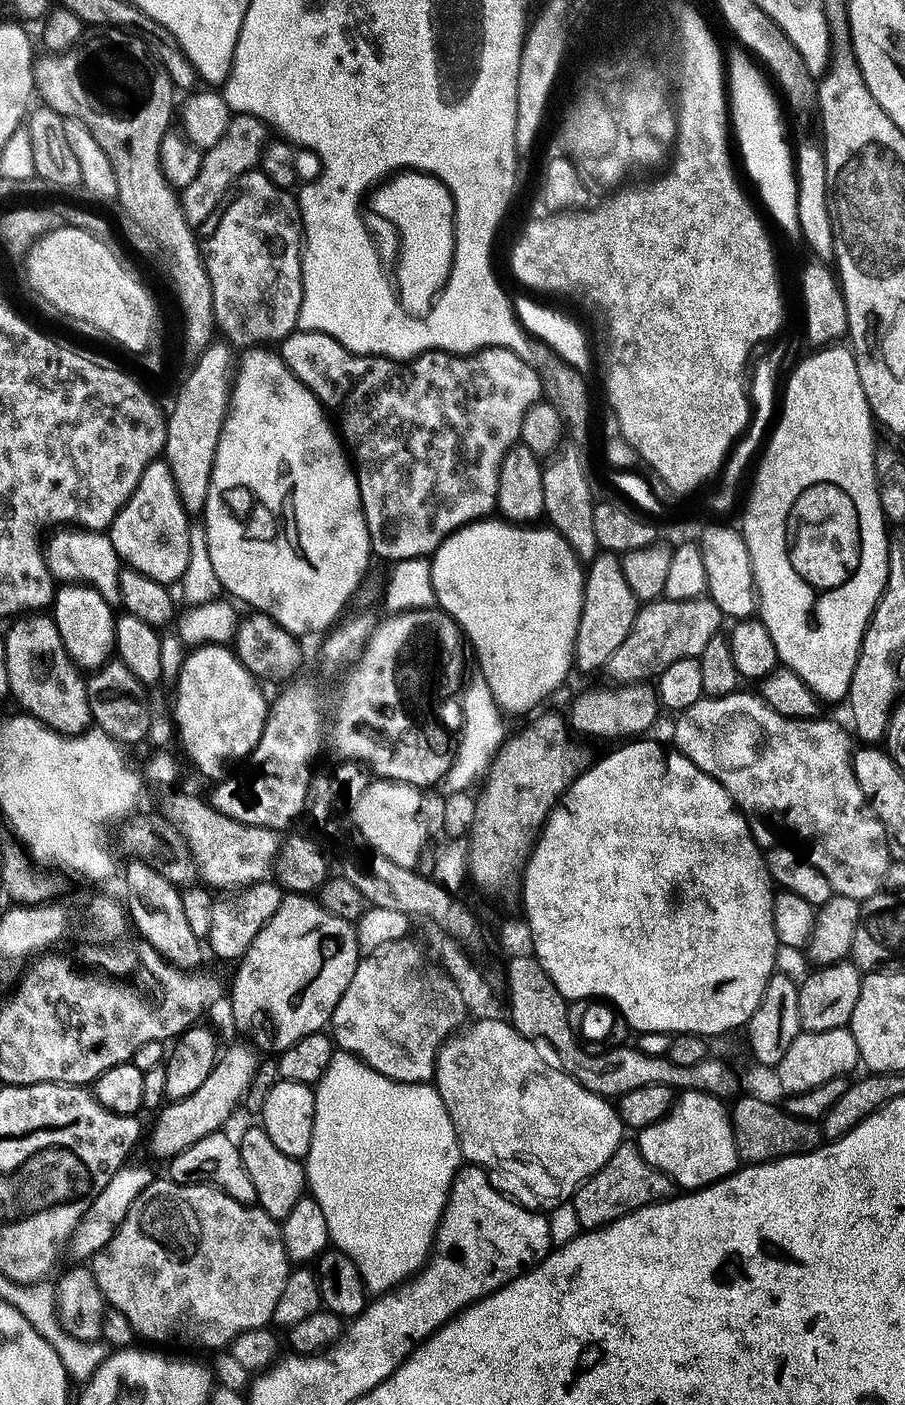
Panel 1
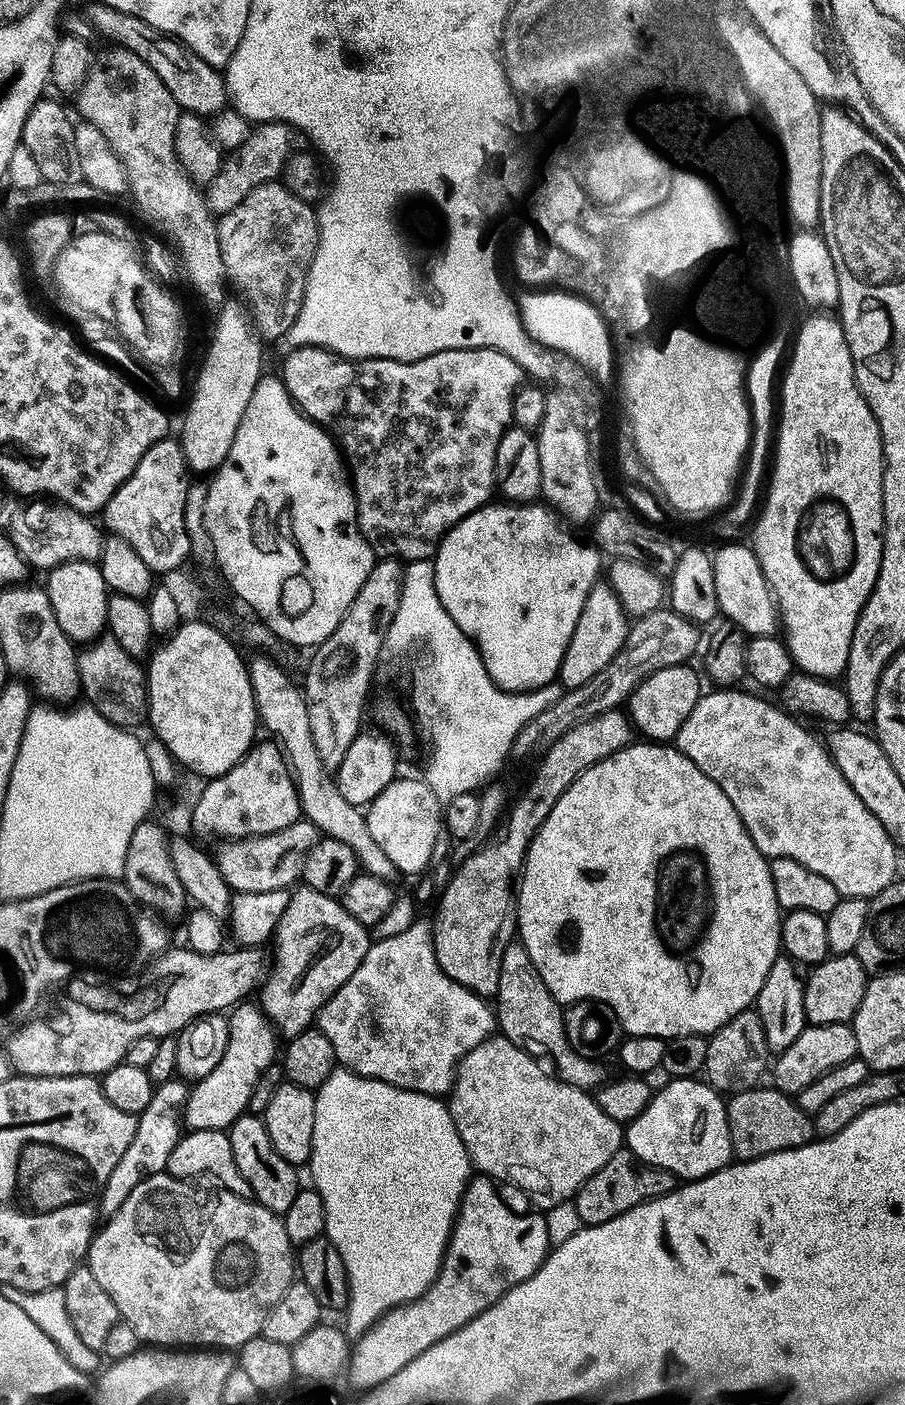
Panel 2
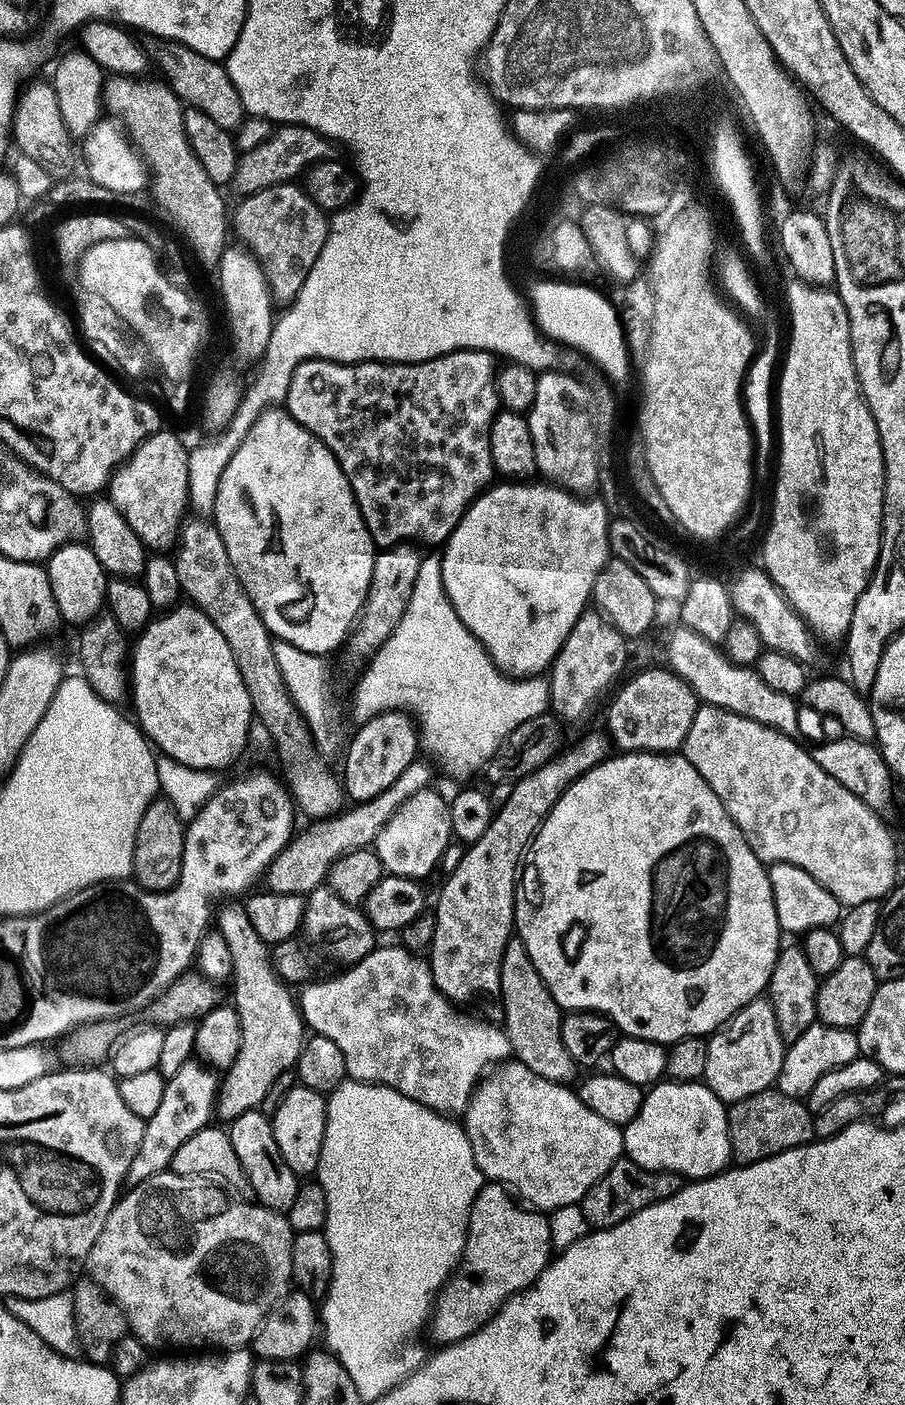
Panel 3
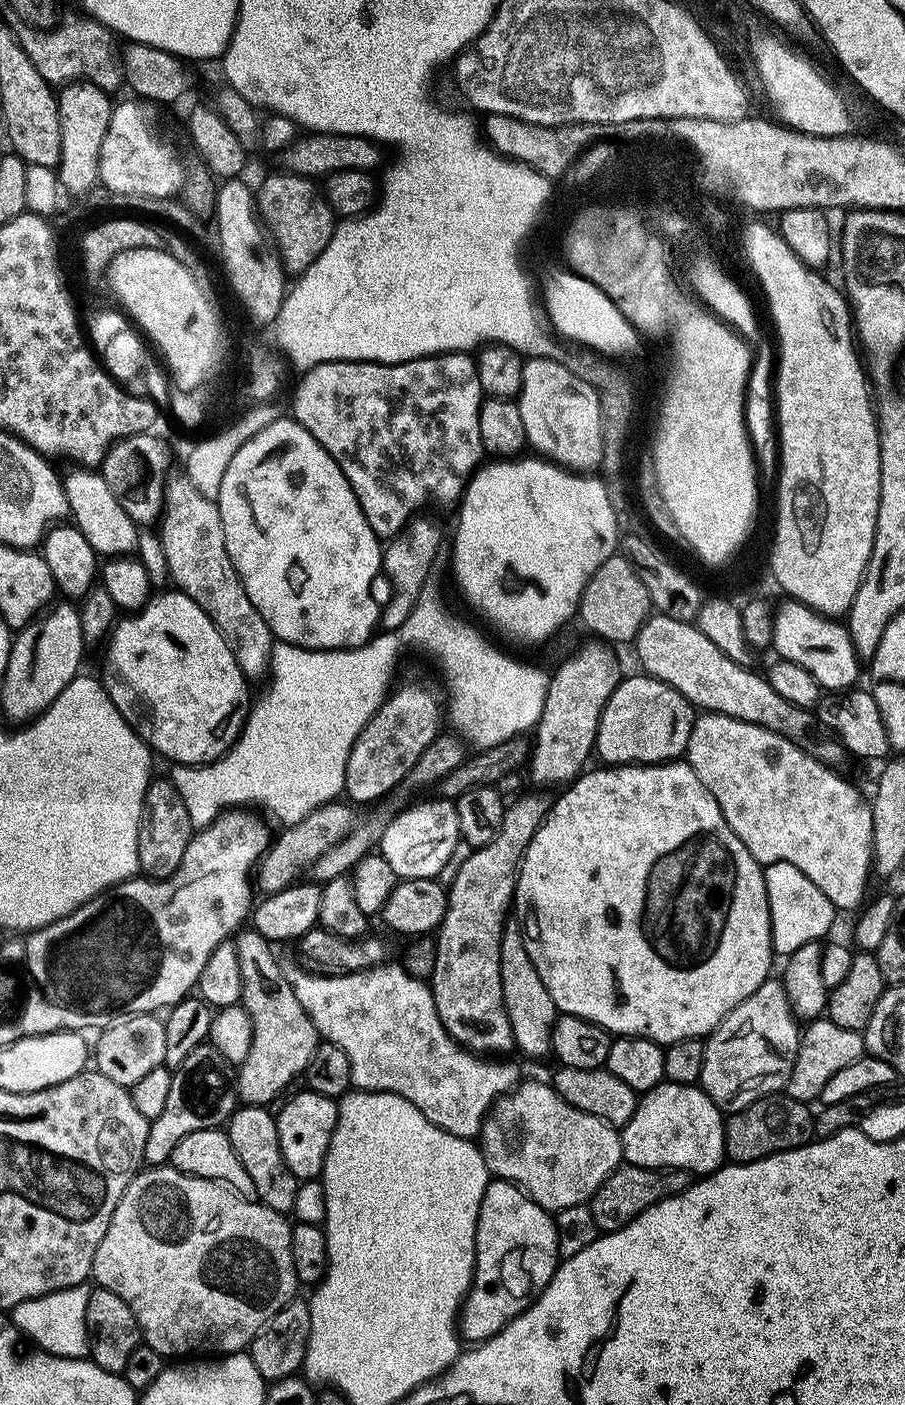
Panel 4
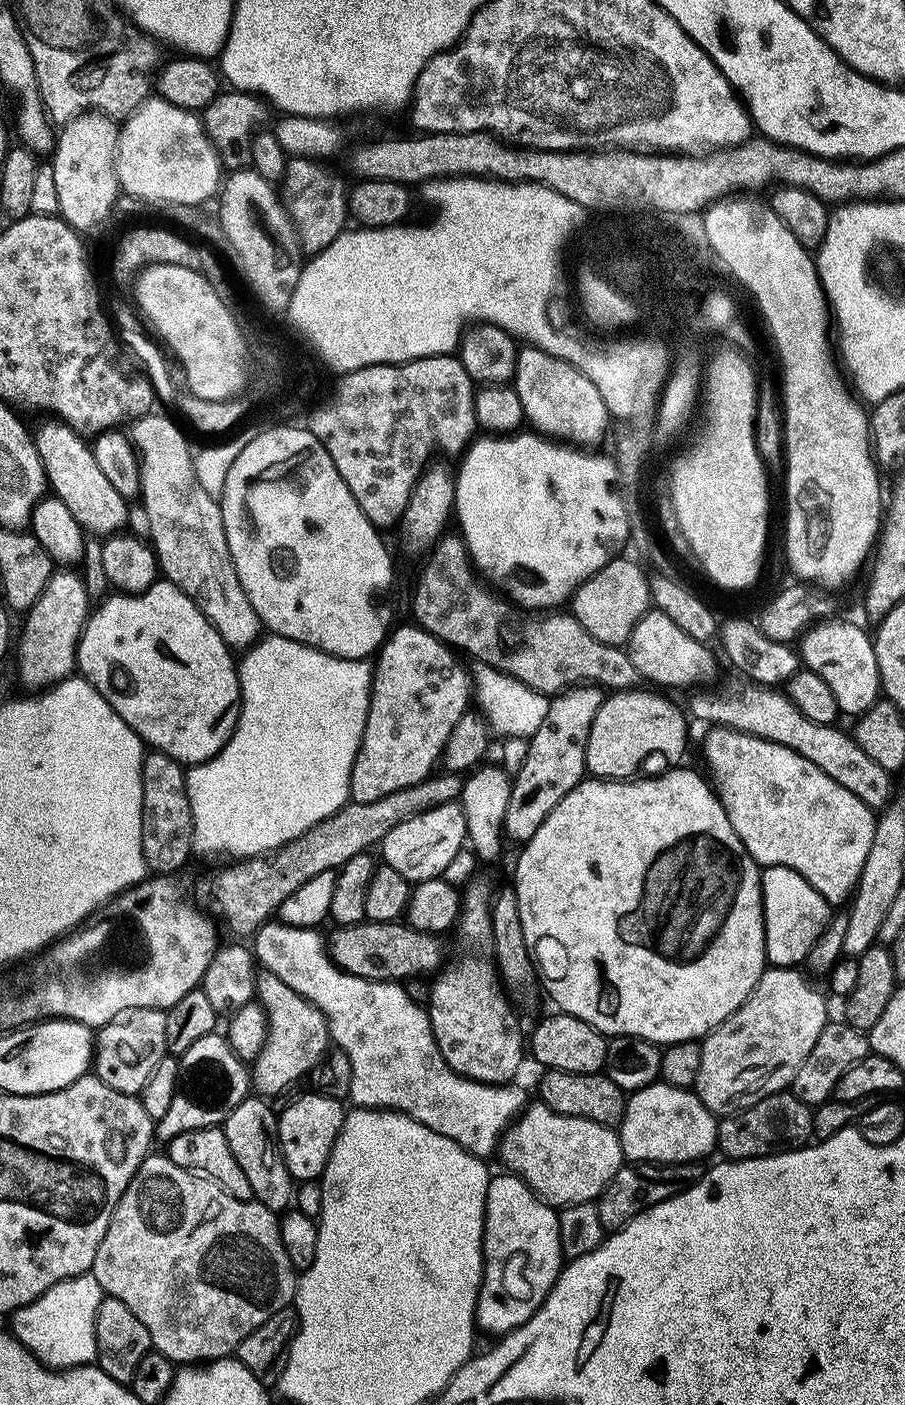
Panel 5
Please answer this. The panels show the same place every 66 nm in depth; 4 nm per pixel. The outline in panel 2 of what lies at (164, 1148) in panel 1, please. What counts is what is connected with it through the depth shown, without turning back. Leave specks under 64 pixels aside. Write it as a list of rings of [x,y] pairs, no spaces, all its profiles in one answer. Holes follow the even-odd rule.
[[[244,1002],[231,1013],[230,1023],[232,1034],[230,1036],[230,1046],[226,1050],[226,1058],[222,1058],[218,1070],[210,1074],[210,1078],[199,1081],[191,1091],[188,1099],[188,1106],[184,1110],[184,1124],[191,1131],[201,1132],[202,1130],[214,1130],[215,1132],[228,1132],[233,1124],[237,1124],[252,1104],[252,1099],[256,1096],[256,1087],[264,1080],[264,1075],[272,1068],[272,1063],[277,1063],[278,1048],[276,1052],[277,1029],[274,1027],[272,1020],[265,1015],[257,1005],[252,1002]]]

